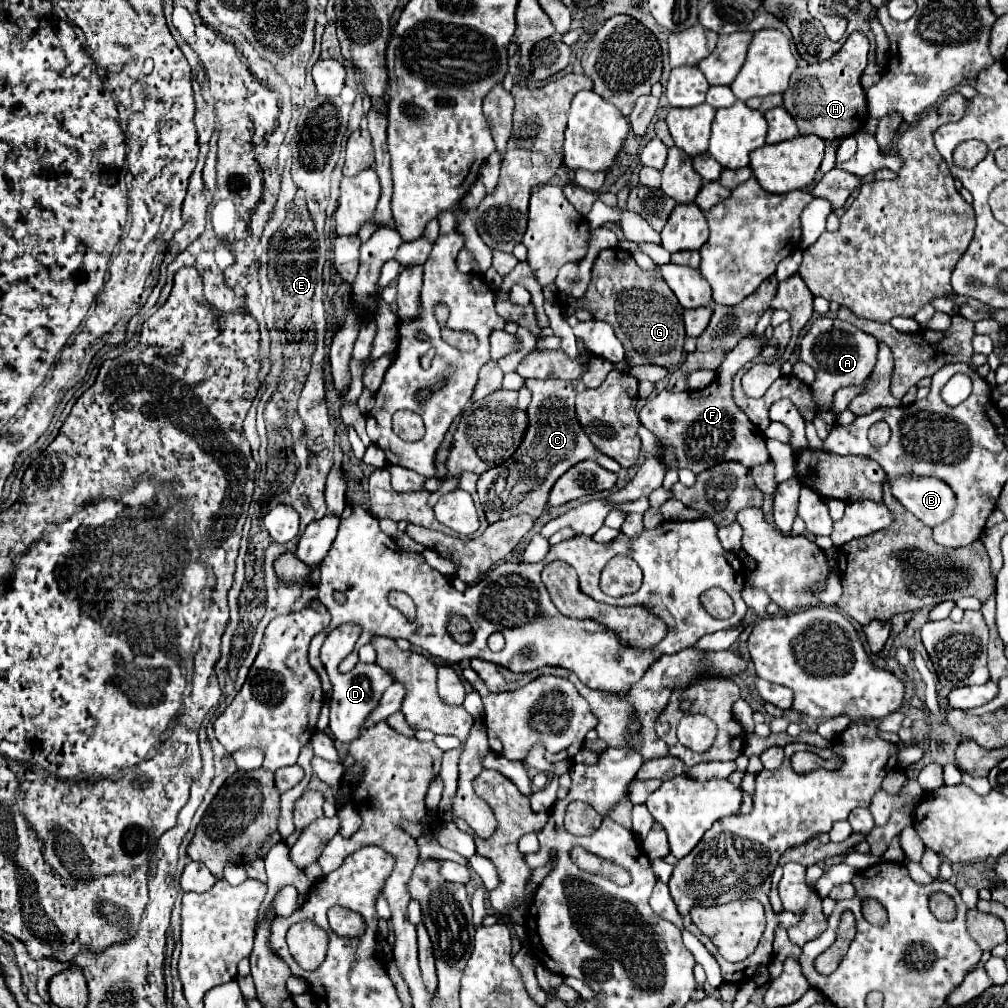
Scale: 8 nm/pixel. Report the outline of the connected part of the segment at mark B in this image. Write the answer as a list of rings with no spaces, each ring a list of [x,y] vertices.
[[[895,476],[889,478],[889,486],[893,498],[927,526],[945,522],[955,508],[955,494],[943,480]]]

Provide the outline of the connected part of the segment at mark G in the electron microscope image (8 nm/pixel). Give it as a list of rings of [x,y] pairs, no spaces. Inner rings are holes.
[[[621,248],[603,250],[593,264],[593,278],[587,294],[581,300],[567,298],[563,302],[573,308],[585,308],[597,320],[609,322],[615,336],[623,342],[629,366],[657,364],[673,368],[681,362],[685,342],[683,308],[667,282],[663,282],[659,270],[641,270],[629,252]]]

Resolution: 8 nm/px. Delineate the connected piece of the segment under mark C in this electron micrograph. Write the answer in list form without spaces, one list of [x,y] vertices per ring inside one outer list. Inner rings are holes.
[[[527,380],[533,400],[527,408],[529,428],[517,452],[497,468],[479,476],[477,494],[489,524],[509,518],[513,514],[531,514],[539,518],[547,508],[551,486],[581,460],[595,460],[597,450],[581,430],[573,410],[573,384],[565,380]]]

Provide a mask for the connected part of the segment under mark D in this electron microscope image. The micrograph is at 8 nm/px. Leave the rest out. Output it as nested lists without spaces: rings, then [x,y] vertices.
[[[357,662],[357,666],[351,672],[341,674],[337,668],[326,668],[329,680],[333,684],[333,694],[329,700],[329,728],[333,730],[335,738],[339,742],[353,742],[361,734],[361,724],[367,720],[367,716],[377,708],[383,692],[393,684],[393,678],[385,674],[385,670],[377,664],[365,664]]]

